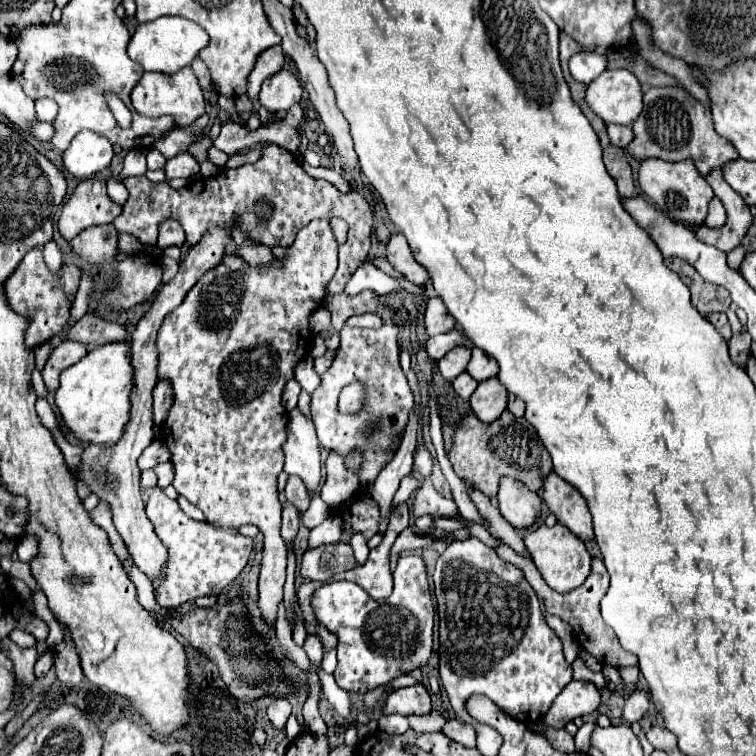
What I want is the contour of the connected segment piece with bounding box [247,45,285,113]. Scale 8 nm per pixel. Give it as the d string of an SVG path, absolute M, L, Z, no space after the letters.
M279 45L263 51L263 53L257 57L255 67L253 67L253 71L251 71L251 75L249 75L249 81L247 81L247 97L249 97L251 103L253 103L253 113L259 113L259 109L261 109L259 99L257 99L259 89L261 89L261 83L263 83L267 77L279 73L279 71L283 69L283 65L285 65L285 55L283 55L283 49L281 49Z

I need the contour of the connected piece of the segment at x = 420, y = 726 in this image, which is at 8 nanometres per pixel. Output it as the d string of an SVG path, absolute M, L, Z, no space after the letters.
M433 709L431 713L427 713L423 717L411 715L409 717L409 723L411 723L411 729L421 731L421 733L427 733L427 731L441 731L443 725L447 723L447 719L445 719L443 713L439 713L437 709Z

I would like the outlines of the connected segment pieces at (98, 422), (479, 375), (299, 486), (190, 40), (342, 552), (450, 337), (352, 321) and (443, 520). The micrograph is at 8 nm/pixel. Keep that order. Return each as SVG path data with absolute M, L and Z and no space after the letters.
M127 343L103 345L89 351L79 363L61 373L61 385L55 393L55 403L65 427L81 443L111 447L123 435L129 419L131 393L131 353Z
M473 349L473 357L467 365L467 373L475 379L475 381L485 381L489 377L497 375L497 361L493 357L487 357L481 349Z
M291 475L291 477L287 479L285 495L287 495L287 501L291 501L291 503L301 511L301 513L307 511L309 501L311 501L311 495L307 493L307 489L305 489L305 485L303 485L303 481L301 481L299 477Z
M167 15L167 17L157 17L155 21L137 25L137 29L129 41L127 53L145 71L177 73L179 69L187 67L193 61L193 57L207 45L207 41L209 41L207 33L199 25L195 25L193 21Z
M335 543L335 545L319 545L315 549L307 549L303 553L301 575L305 579L319 579L325 581L335 573L349 571L355 567L353 549L349 543Z
M453 329L449 333L431 337L427 341L427 355L437 361L457 345L469 345L469 337L463 333L463 329Z
M365 313L365 315L357 315L357 317L349 317L345 321L347 327L373 327L373 329L379 329L383 323L381 317L377 317L375 313Z
M437 517L433 527L443 527L443 529L457 531L457 529L467 529L467 521L457 519L457 517Z

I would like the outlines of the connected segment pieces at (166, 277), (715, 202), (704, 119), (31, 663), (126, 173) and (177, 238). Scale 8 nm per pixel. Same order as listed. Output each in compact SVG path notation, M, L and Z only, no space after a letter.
M166 256L162 258L161 263L163 268L162 283L167 283L176 275L179 269L179 263Z
M713 197L711 205L709 205L709 215L707 215L705 225L707 227L719 227L719 225L725 225L725 221L727 221L727 215L725 215L723 205L721 205L721 201L717 197Z
M651 87L643 95L643 111L633 121L633 141L627 151L637 159L645 161L659 157L663 161L685 161L691 159L699 173L705 177L711 169L721 167L727 161L737 159L735 147L715 131L711 121L711 111L699 103L689 91L675 87Z
M5 637L1 641L1 649L5 651L5 655L13 661L15 665L15 675L19 679L19 685L23 687L29 687L31 683L37 681L35 677L35 661L37 661L37 651L35 649L23 649L19 645L15 645L9 637Z
M129 151L124 158L123 169L117 176L119 181L125 177L144 175L147 171L146 156L141 151Z
M167 219L159 225L159 239L157 239L157 245L161 249L165 247L171 247L171 245L177 245L177 247L183 247L185 243L185 233L183 233L183 227L173 221L173 219Z

